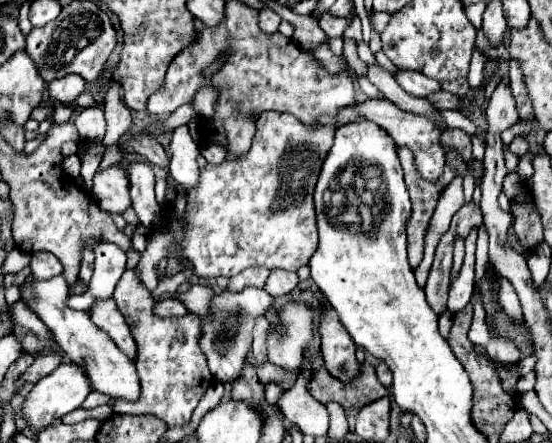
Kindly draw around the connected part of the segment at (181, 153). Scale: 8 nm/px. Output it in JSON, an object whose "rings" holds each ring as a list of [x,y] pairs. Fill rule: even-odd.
{"rings":[[[187,125],[177,127],[171,137],[169,173],[185,189],[191,189],[191,185],[197,181],[197,169],[199,169],[195,161],[197,155],[199,155],[199,145],[191,139]]]}

